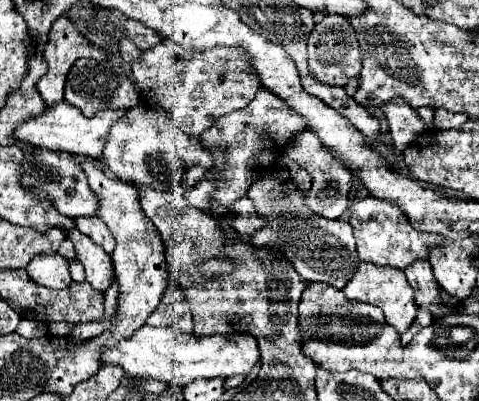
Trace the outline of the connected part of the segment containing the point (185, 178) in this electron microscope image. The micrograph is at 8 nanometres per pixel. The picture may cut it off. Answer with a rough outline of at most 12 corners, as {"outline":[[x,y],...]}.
{"outline":[[139,103],[103,155],[119,179],[185,191],[213,165],[199,137]]}

